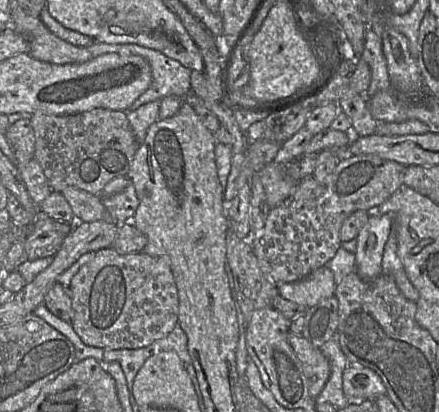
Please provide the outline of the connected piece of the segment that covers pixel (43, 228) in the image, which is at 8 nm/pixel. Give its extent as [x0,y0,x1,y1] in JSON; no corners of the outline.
[25,211,74,260]

